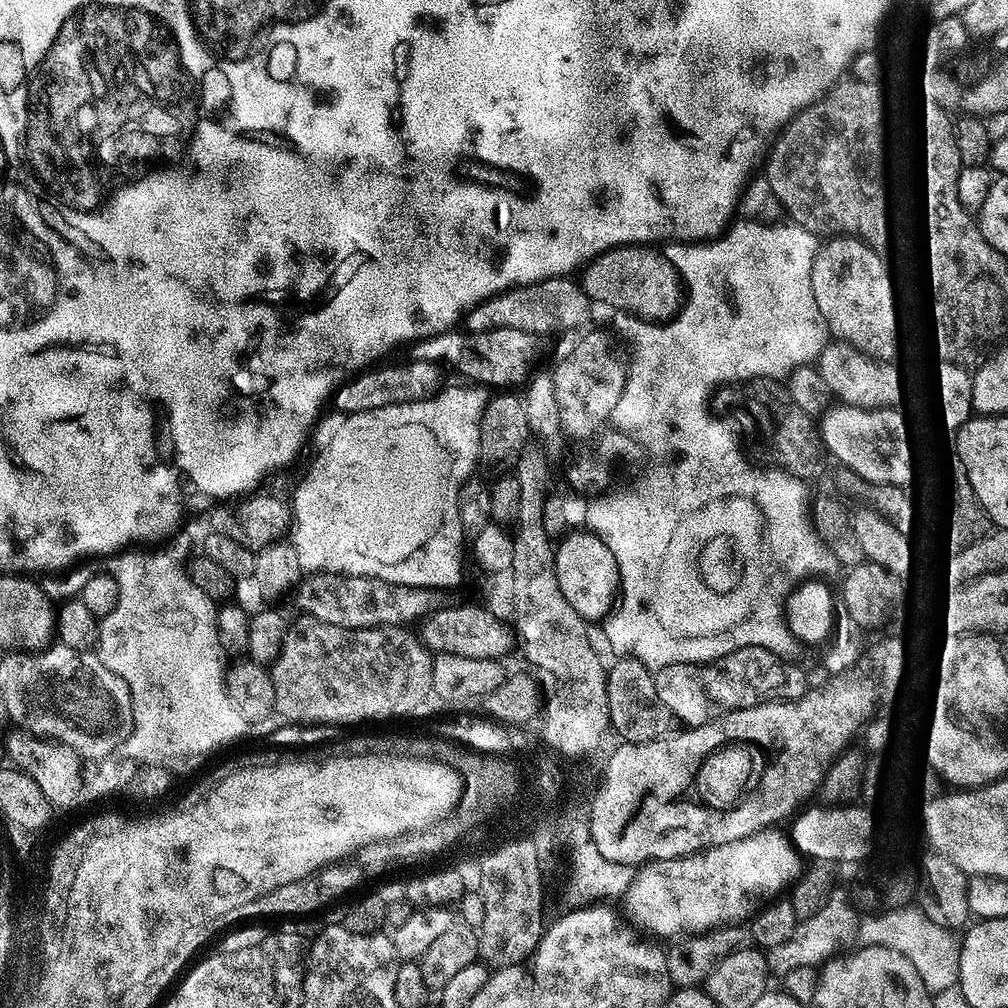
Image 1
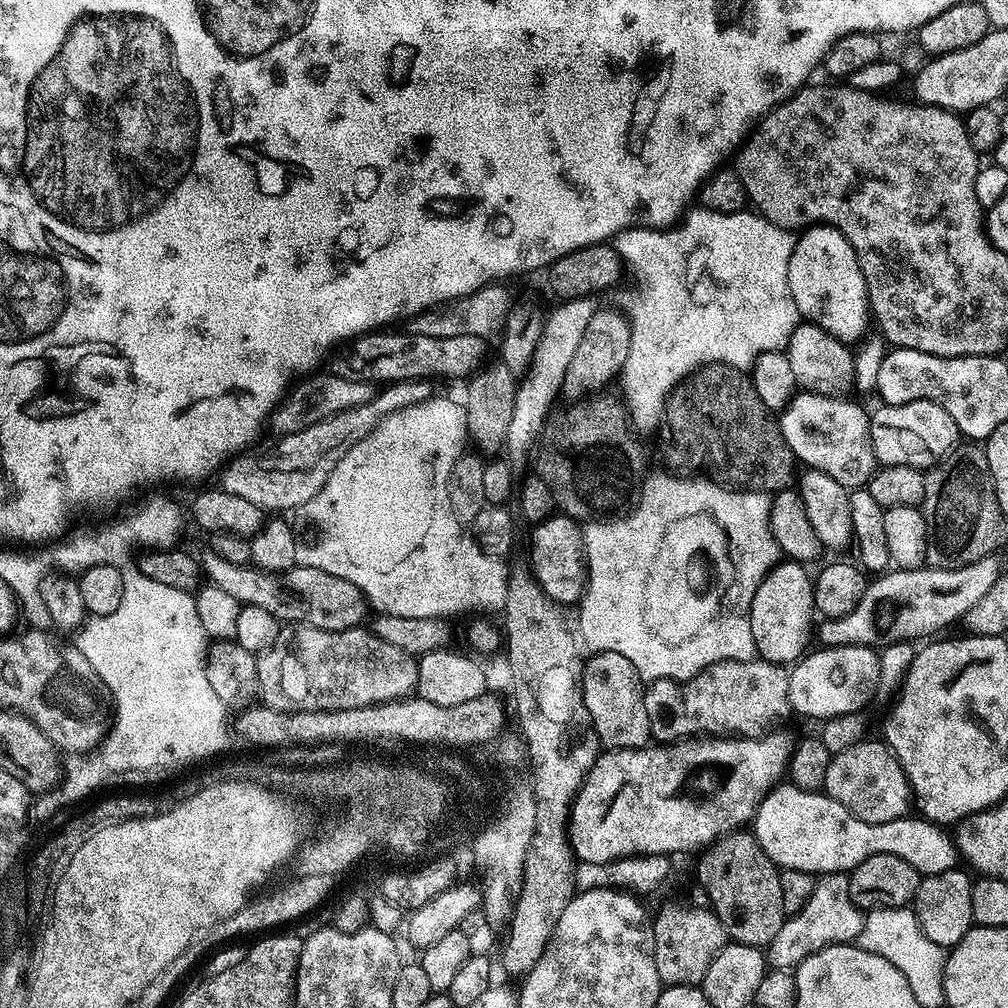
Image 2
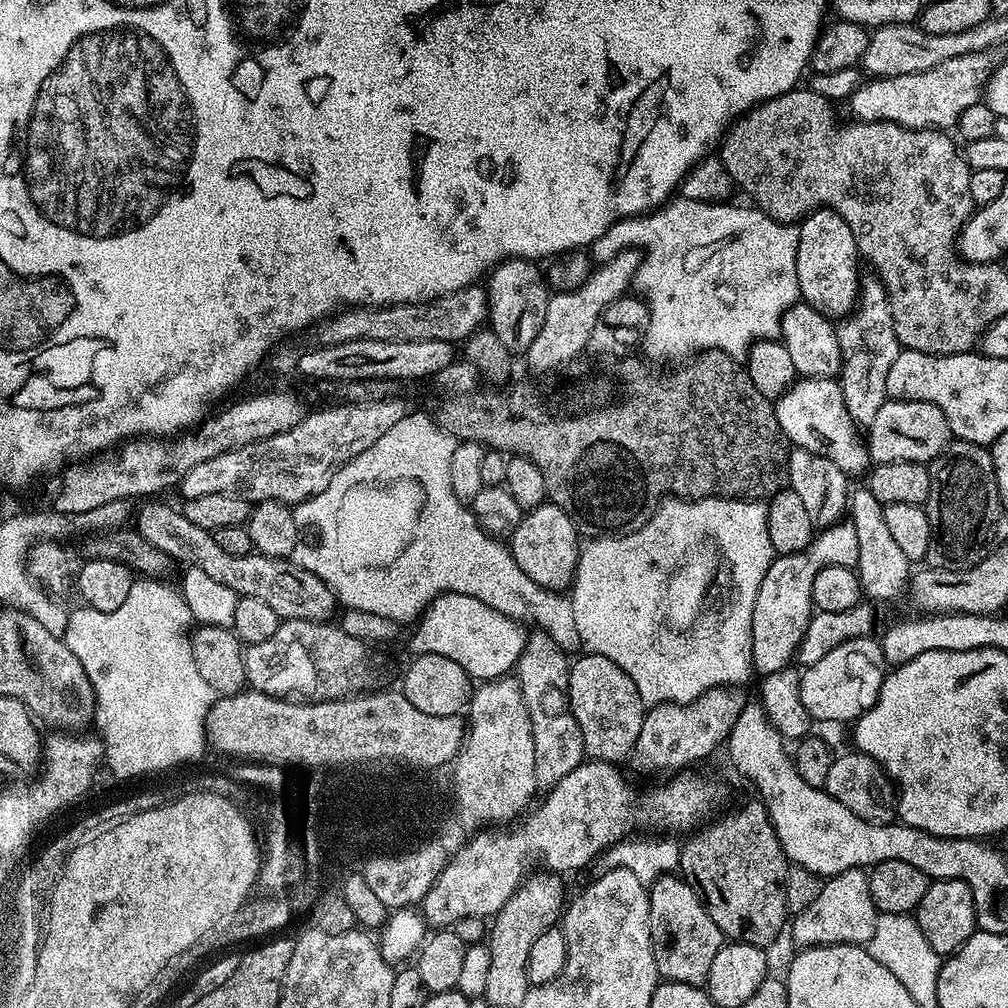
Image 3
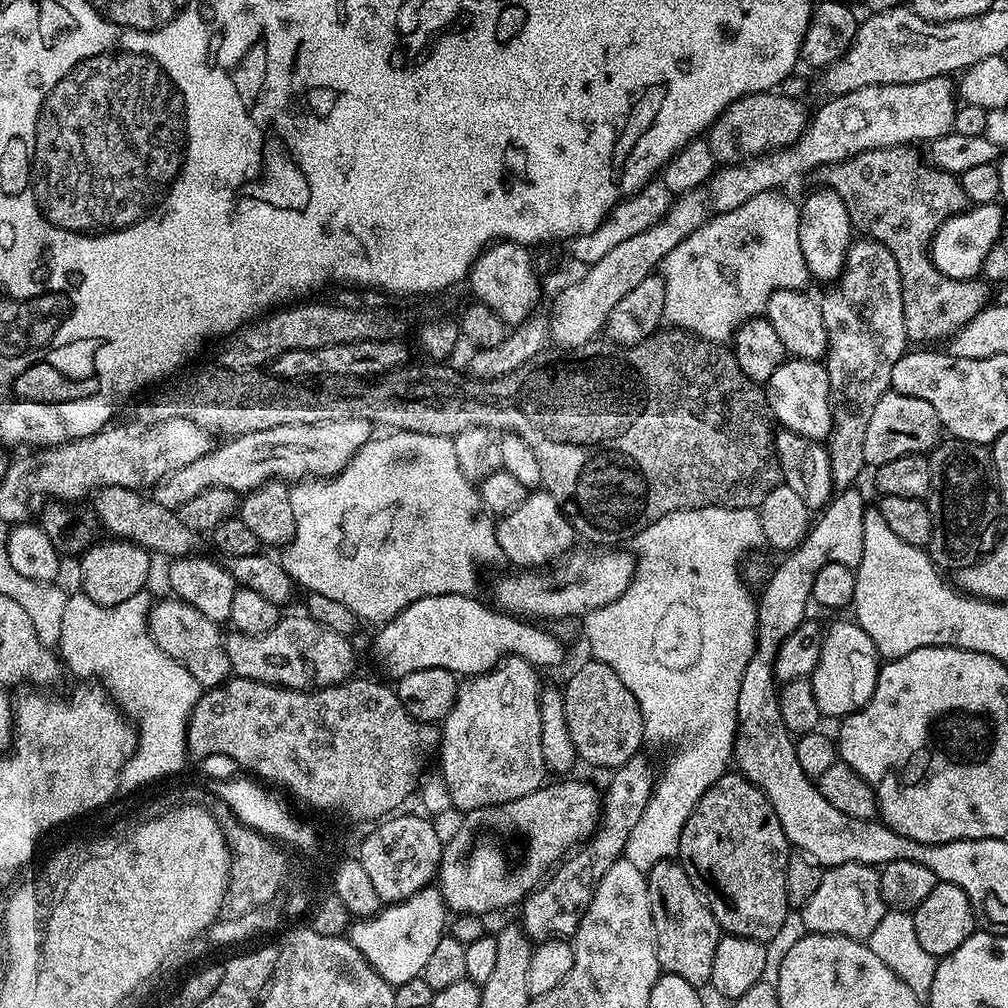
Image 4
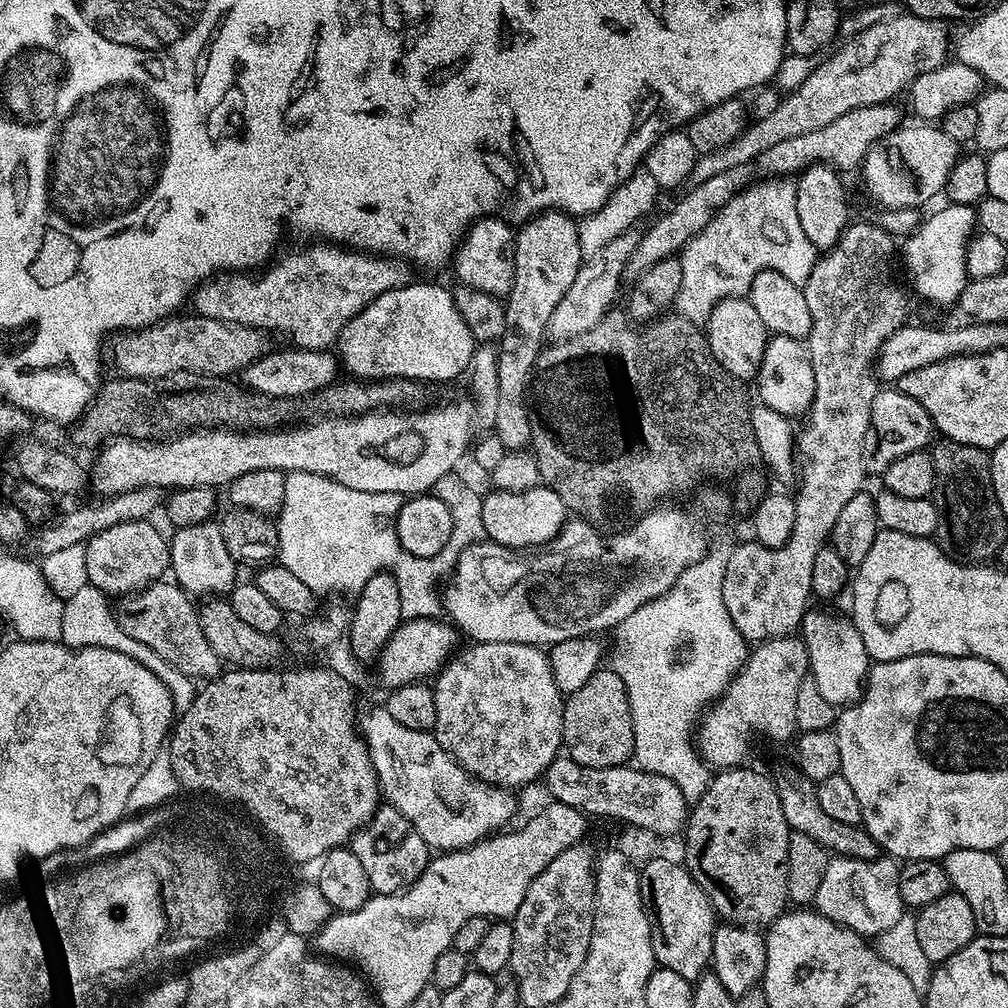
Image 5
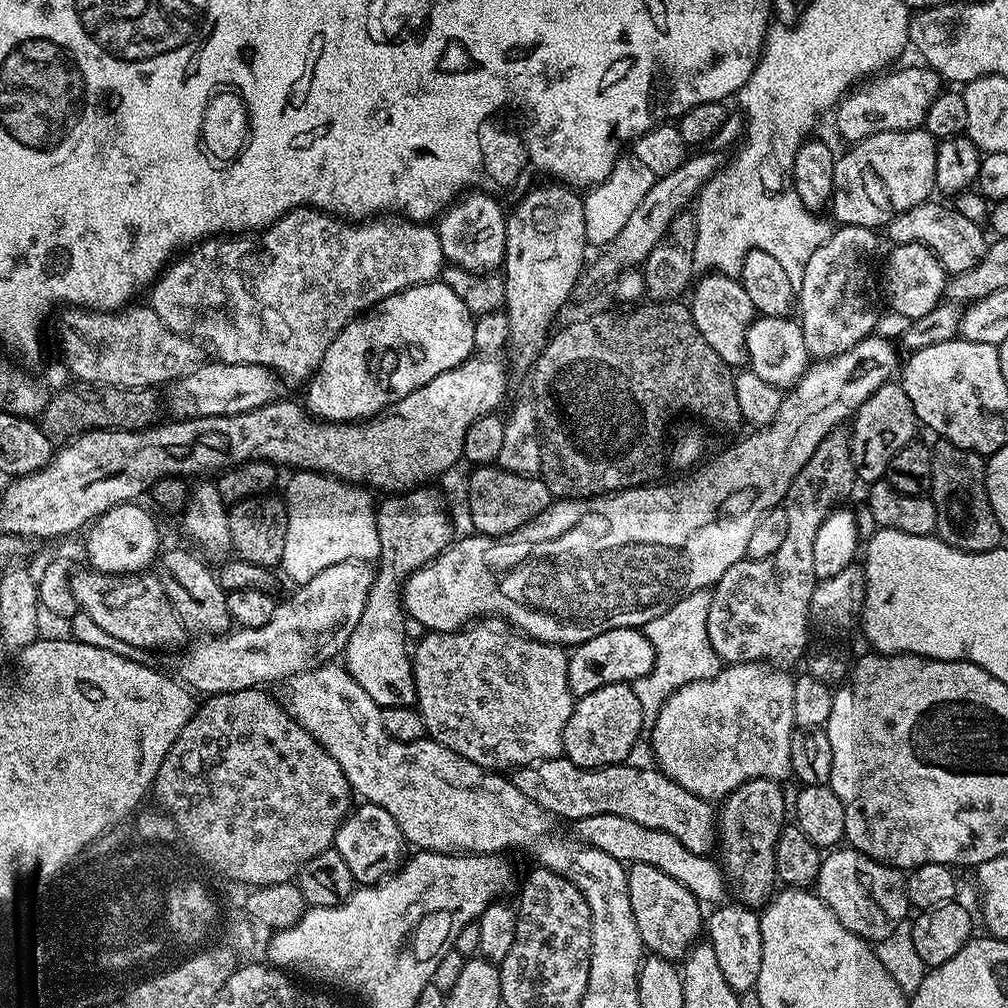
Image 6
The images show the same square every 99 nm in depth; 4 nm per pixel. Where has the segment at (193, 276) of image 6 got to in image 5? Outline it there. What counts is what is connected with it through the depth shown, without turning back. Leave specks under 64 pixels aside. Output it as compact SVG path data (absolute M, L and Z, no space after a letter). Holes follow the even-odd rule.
M331 242L309 244L312 245L302 249L301 252L286 253L277 264L269 263L259 274L237 270L231 274L213 275L196 288L191 297L191 307L196 307L193 308L195 315L205 320L221 320L226 324L258 328L264 334L281 332L282 335L289 336L292 339L289 341L298 348L328 350L339 341L341 330L361 310L370 306L370 302L378 298L378 294L386 294L386 290L401 288L413 279L413 269L399 258L353 250Z

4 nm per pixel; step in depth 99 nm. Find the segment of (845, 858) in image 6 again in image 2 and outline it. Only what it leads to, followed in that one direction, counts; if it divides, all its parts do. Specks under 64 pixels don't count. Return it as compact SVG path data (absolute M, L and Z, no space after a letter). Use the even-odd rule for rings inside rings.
M824 874L816 881L813 896L800 913L789 915L785 919L782 930L774 934L768 943L766 960L773 969L795 969L810 954L831 944L851 944L858 938L864 925L865 913L852 894L852 885L849 877L844 874Z

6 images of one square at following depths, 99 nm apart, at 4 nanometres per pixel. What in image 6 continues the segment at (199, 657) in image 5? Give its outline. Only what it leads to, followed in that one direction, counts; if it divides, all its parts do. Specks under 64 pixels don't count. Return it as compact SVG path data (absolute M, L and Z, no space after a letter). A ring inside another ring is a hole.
M77 571L71 577L73 596L77 599L79 611L94 618L94 626L102 626L110 638L118 638L118 642L145 650L172 648L183 642L186 629L168 600L159 575L87 571Z

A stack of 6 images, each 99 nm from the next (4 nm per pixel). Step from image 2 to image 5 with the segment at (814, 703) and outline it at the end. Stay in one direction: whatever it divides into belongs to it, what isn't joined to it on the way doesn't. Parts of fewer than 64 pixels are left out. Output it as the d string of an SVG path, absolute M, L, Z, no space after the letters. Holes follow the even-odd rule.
M810 608L804 613L800 636L807 647L810 678L816 681L826 702L837 706L854 704L863 695L870 667L868 651L855 624L847 617Z

